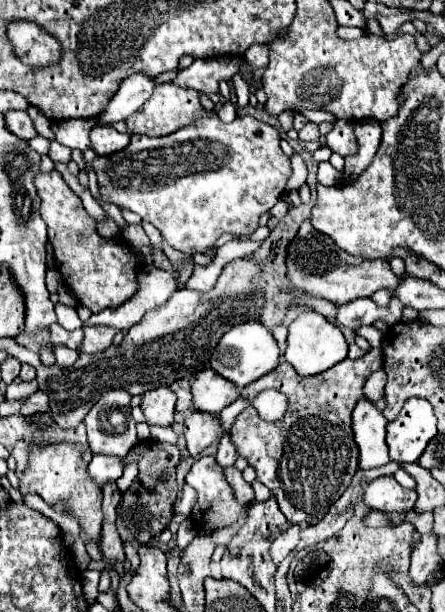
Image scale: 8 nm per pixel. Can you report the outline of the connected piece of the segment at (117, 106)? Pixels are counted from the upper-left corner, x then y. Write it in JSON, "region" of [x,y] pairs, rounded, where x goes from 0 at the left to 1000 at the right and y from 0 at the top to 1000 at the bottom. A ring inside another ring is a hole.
{"region":[[[294,123],[285,126],[258,158],[245,165],[236,181],[218,191],[222,204],[249,204],[258,198],[281,198],[294,185],[312,181],[312,175],[339,158],[339,149],[353,142],[348,129],[335,123]]]}

